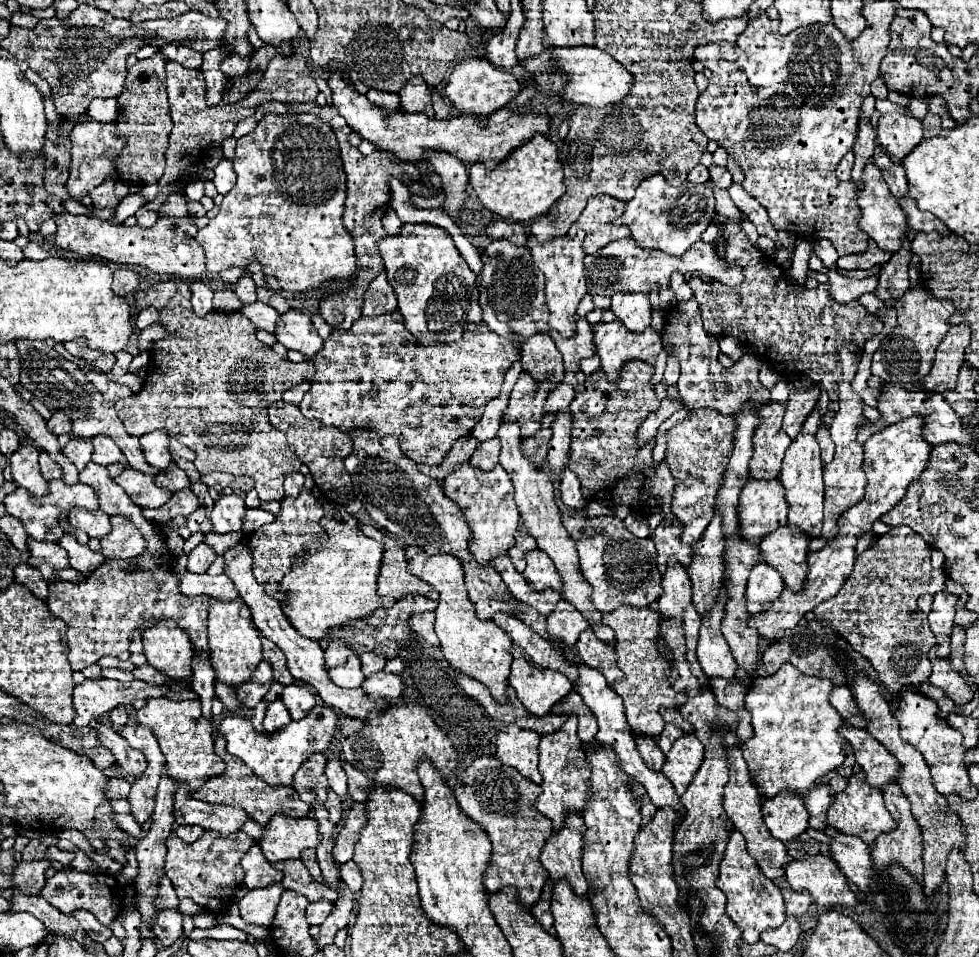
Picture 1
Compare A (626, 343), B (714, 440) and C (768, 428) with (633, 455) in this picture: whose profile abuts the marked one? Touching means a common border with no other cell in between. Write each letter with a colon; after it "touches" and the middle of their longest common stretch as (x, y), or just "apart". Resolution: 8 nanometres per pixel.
A: touches (621, 369)
B: touches (673, 488)
C: apart

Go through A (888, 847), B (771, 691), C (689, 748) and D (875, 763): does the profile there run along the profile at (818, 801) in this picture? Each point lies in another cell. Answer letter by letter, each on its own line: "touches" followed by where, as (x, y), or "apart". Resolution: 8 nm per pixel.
A: apart
B: touches (809, 789)
C: apart
D: apart

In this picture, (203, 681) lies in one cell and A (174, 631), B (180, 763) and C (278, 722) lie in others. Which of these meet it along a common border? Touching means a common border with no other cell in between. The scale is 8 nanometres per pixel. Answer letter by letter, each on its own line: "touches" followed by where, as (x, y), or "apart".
A: touches (191, 666)
B: touches (201, 711)
C: apart

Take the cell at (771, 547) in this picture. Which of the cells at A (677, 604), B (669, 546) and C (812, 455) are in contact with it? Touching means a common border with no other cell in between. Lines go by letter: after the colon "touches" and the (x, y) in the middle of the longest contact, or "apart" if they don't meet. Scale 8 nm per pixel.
A: apart
B: apart
C: touches (798, 530)

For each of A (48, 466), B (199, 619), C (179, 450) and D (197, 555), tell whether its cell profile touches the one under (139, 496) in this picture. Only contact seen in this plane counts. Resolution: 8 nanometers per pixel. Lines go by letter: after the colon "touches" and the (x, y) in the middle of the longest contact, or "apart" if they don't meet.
A: apart
B: touches (127, 494)
C: apart
D: apart

